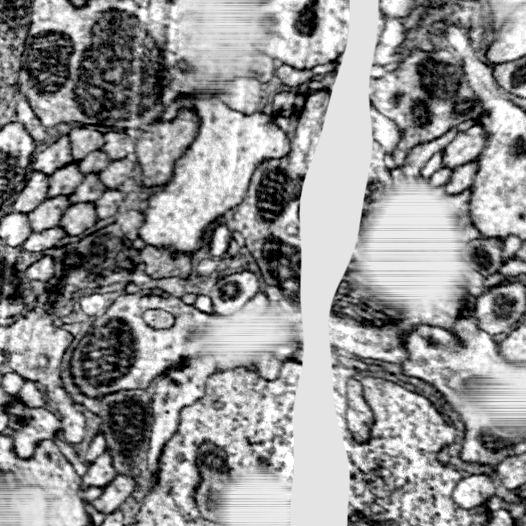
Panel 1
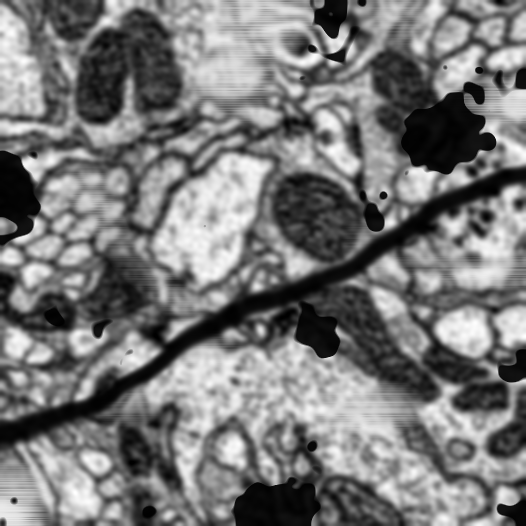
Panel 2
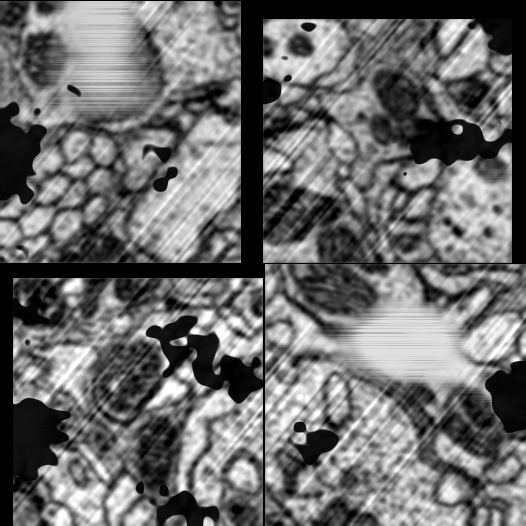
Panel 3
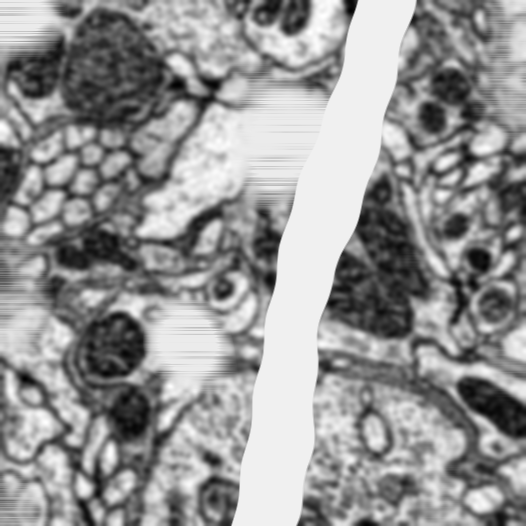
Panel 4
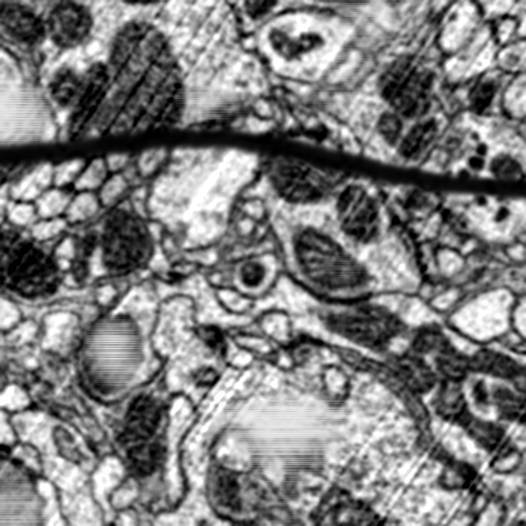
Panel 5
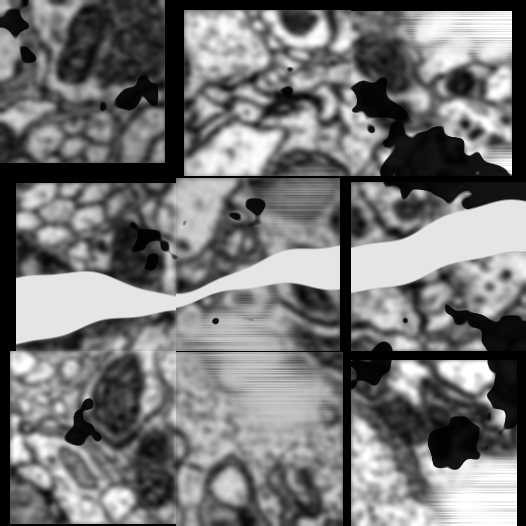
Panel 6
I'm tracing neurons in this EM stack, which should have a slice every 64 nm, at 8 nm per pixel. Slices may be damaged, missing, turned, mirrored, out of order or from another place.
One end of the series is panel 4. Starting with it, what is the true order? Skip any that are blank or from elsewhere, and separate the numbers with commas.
4, 1, 3, 5, 6, 2

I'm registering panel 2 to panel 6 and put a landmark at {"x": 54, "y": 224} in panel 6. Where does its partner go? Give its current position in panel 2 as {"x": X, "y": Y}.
{"x": 48, "y": 257}

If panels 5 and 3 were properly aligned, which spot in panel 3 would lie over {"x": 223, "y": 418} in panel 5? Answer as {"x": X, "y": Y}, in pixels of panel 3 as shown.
{"x": 234, "y": 441}

